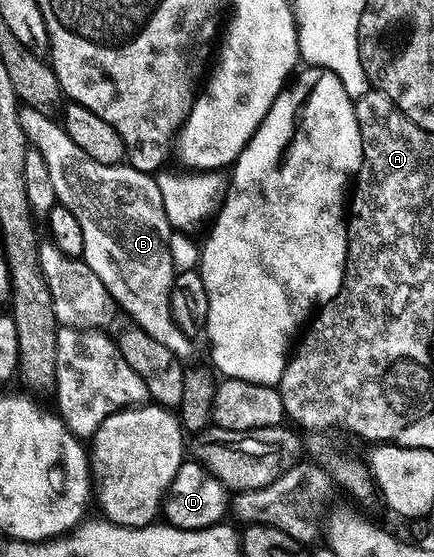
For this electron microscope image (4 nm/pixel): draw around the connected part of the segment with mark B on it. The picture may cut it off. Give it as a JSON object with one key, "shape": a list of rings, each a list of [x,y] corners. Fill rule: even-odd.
{"shape":[[[31,109],[20,112],[20,124],[26,133],[31,150],[42,155],[46,161],[46,169],[50,173],[50,181],[54,185],[56,202],[59,206],[70,209],[82,225],[82,241],[84,242],[84,263],[98,273],[98,281],[106,285],[117,308],[132,318],[131,322],[141,327],[154,341],[166,345],[170,353],[177,355],[181,361],[187,360],[192,351],[193,340],[178,329],[172,317],[172,284],[178,274],[177,268],[172,268],[172,251],[168,248],[170,228],[166,209],[162,205],[162,193],[158,189],[155,178],[149,172],[139,171],[127,165],[115,163],[102,165],[102,161],[94,161],[87,153],[82,153],[74,141],[65,133],[63,126],[55,118],[43,115]]]}

